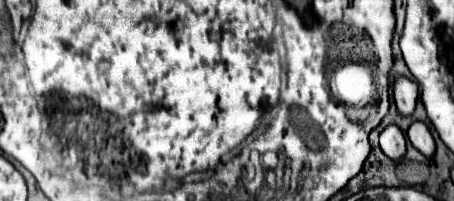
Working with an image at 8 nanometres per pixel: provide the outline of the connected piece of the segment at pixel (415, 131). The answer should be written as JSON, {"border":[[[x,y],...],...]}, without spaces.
{"border":[[[413,121],[407,129],[407,137],[409,141],[413,143],[415,149],[419,149],[425,157],[433,157],[433,151],[435,151],[435,141],[427,129],[425,123],[421,121]]]}

